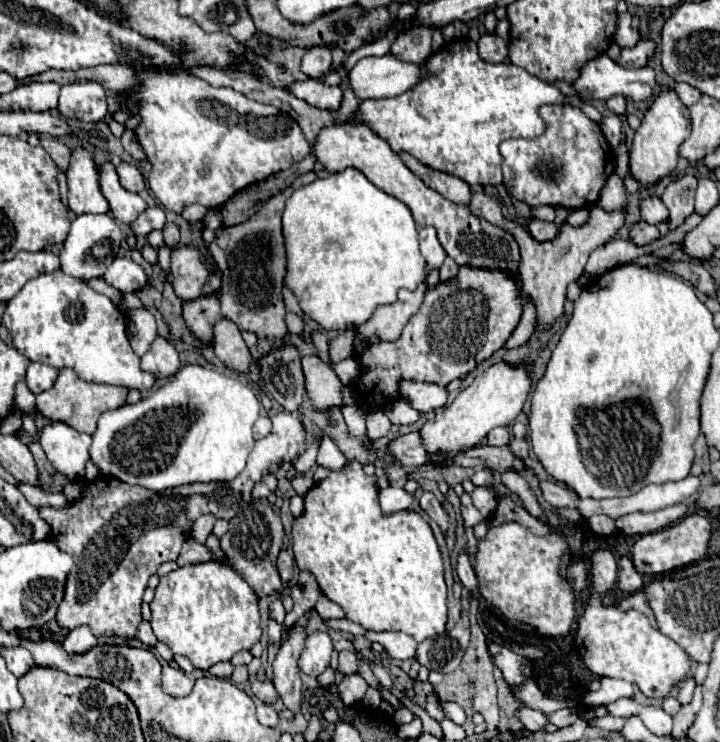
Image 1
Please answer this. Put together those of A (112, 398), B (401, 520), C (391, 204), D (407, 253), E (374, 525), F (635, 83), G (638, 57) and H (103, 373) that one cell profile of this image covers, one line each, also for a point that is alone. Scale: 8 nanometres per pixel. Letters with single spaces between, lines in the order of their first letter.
A
B E
C D
F
G
H

